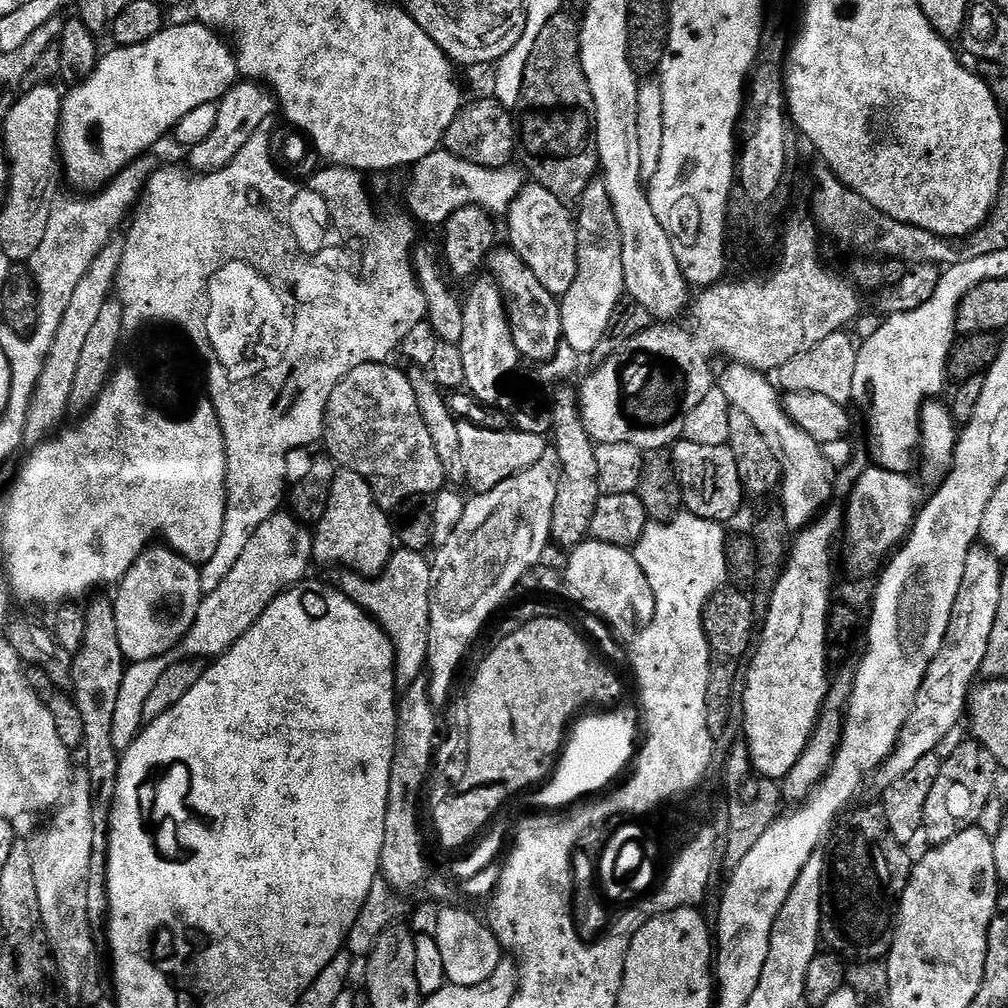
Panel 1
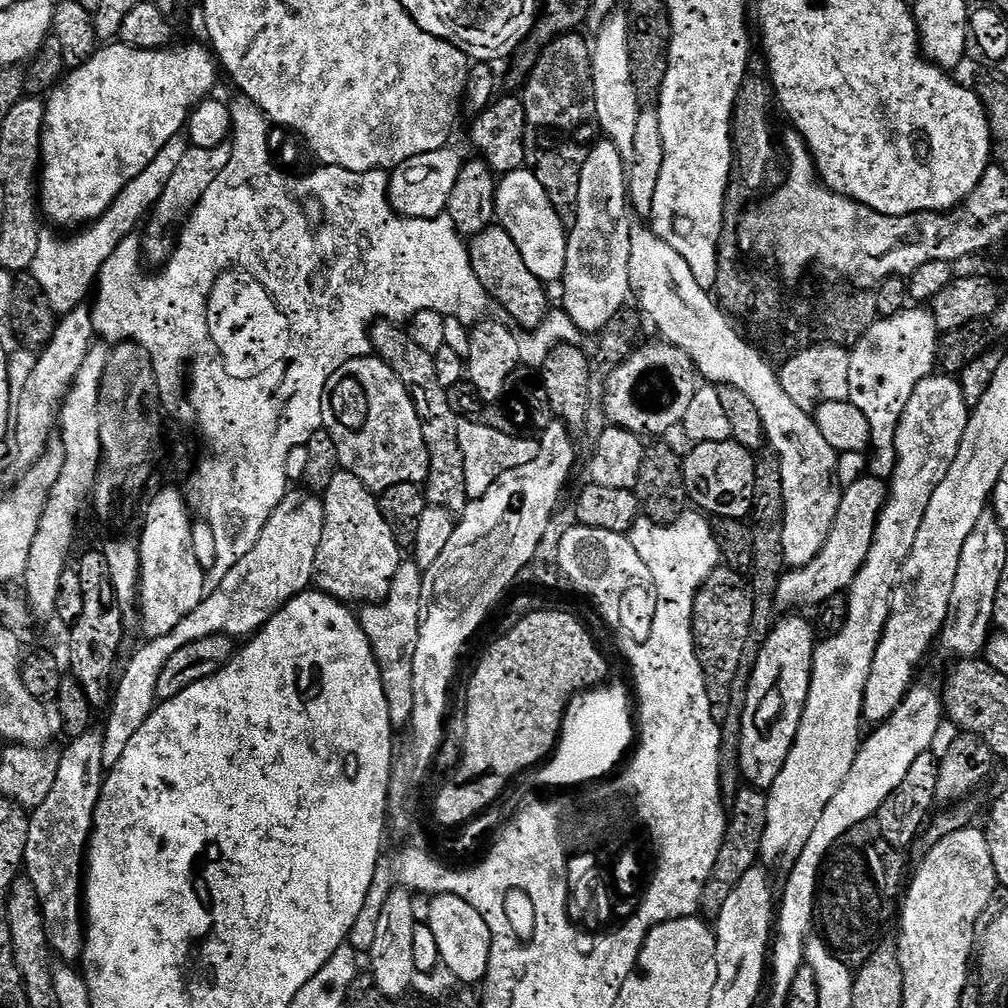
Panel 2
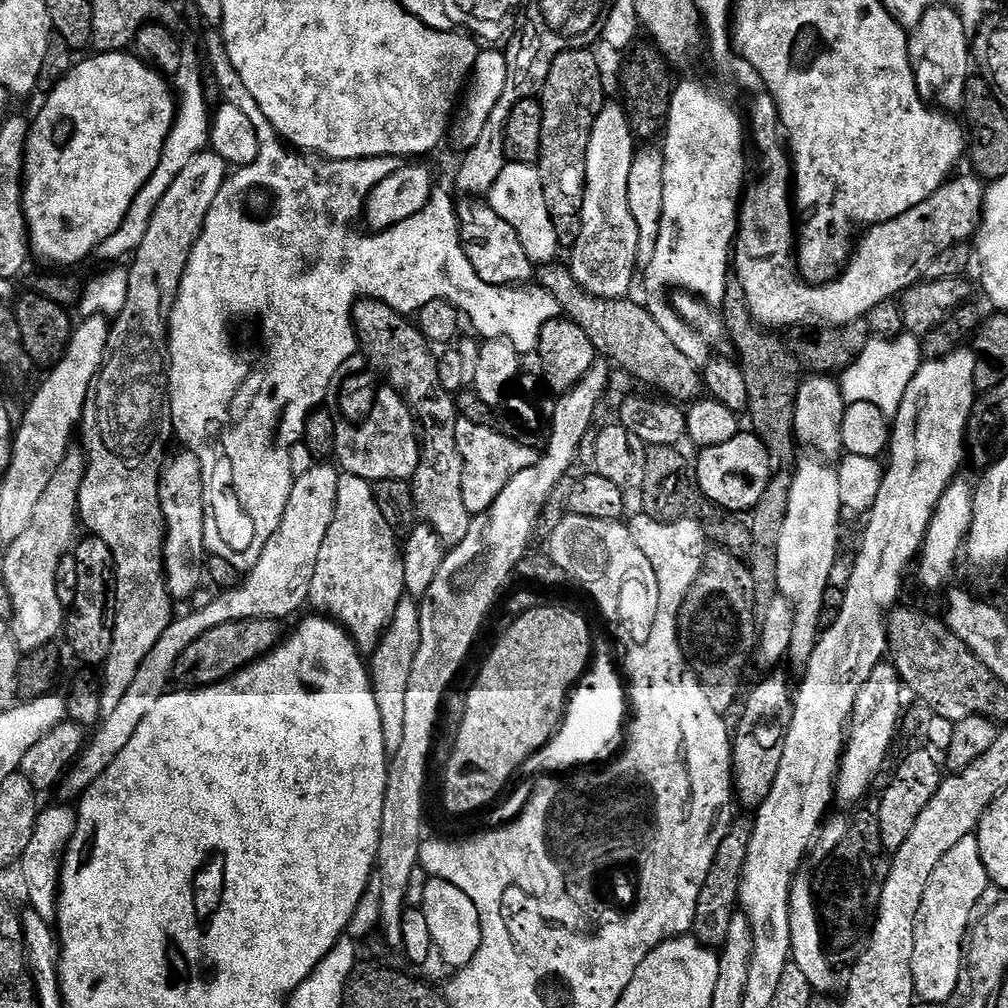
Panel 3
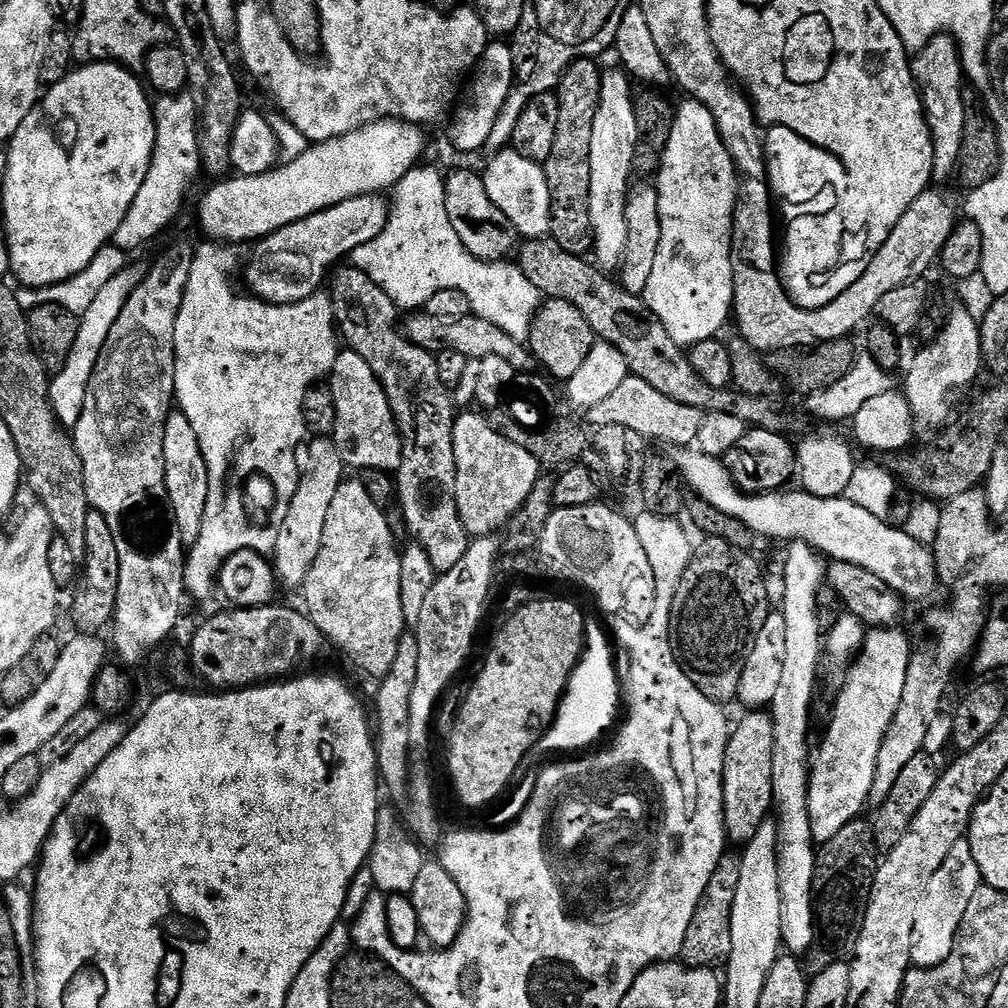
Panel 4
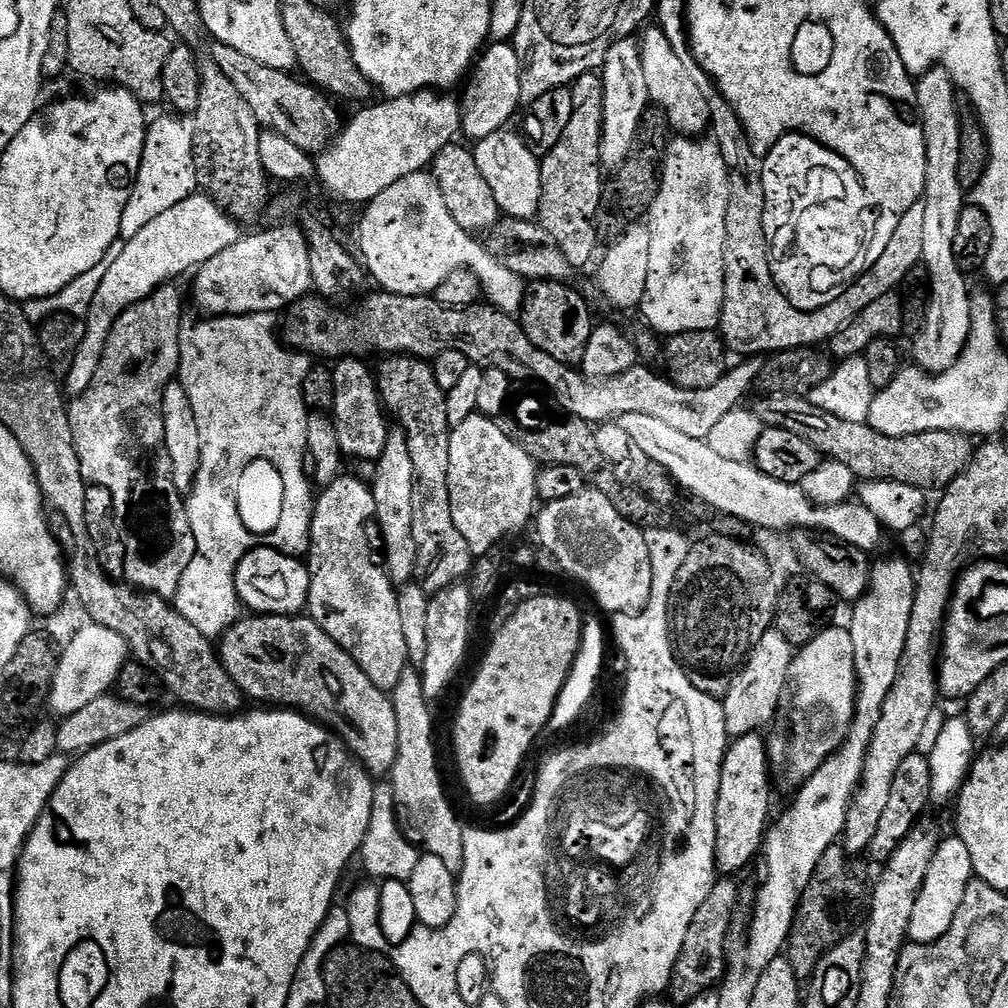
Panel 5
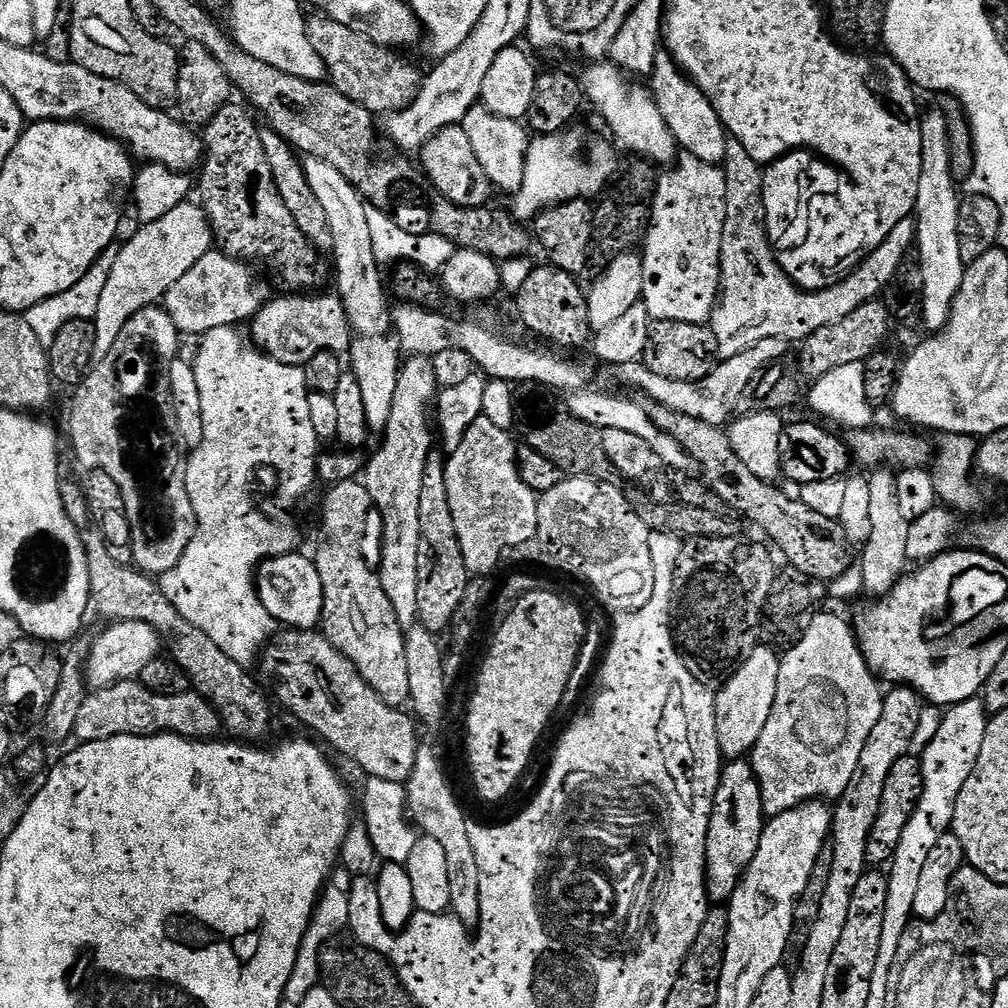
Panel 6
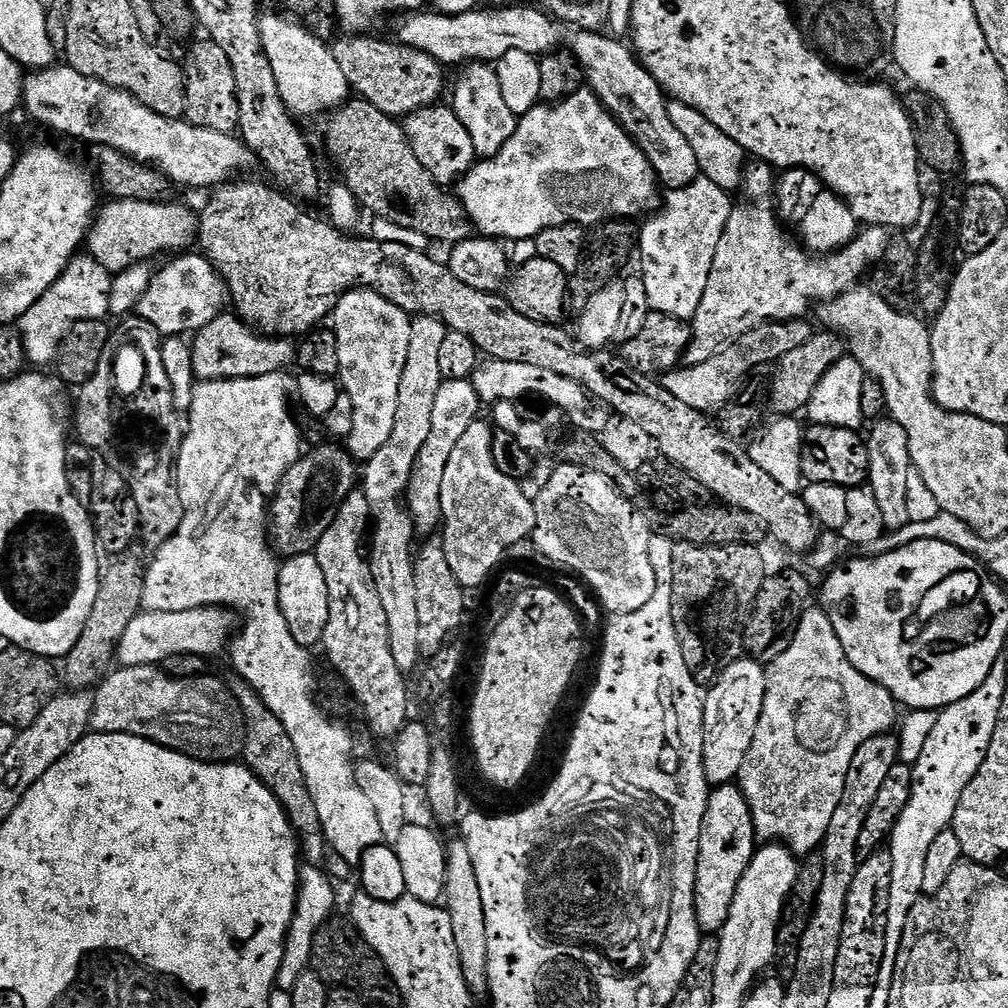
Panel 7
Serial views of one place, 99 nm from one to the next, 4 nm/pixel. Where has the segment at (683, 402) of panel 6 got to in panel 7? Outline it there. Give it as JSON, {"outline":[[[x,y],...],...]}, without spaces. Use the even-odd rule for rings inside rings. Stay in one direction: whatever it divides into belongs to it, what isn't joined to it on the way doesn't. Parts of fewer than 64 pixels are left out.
{"outline":[[[797,318],[795,320],[773,320],[758,326],[706,362],[693,368],[677,366],[671,372],[664,373],[663,386],[666,390],[670,390],[670,394],[674,394],[674,398],[686,402],[686,406],[705,414],[715,413],[725,404],[733,403],[737,399],[738,393],[741,391],[740,383],[755,368],[760,368],[763,364],[775,365],[786,354],[790,354],[790,350],[810,342],[814,328],[811,328],[807,324],[808,322],[807,319]]]}

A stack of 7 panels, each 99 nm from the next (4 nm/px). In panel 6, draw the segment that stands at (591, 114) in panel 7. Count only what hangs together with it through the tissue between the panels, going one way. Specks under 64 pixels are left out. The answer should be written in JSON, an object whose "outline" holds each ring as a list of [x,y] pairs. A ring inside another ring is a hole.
{"outline":[[[572,130],[554,136],[536,136],[528,145],[522,184],[511,197],[511,215],[521,222],[532,222],[541,212],[560,204],[572,200],[595,201],[613,183],[618,172],[617,149],[609,144],[604,140],[594,141],[588,148],[588,157],[584,157],[580,154],[580,140]]]}

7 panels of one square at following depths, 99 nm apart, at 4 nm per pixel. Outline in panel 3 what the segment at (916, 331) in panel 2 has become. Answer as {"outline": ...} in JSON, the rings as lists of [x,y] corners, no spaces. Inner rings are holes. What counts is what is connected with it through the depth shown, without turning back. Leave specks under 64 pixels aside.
{"outline":[[[901,334],[895,339],[872,338],[854,363],[839,373],[838,383],[848,404],[870,402],[878,406],[886,418],[892,418],[895,417],[898,406],[902,406],[906,386],[910,386],[921,363],[920,340],[917,337]]]}

